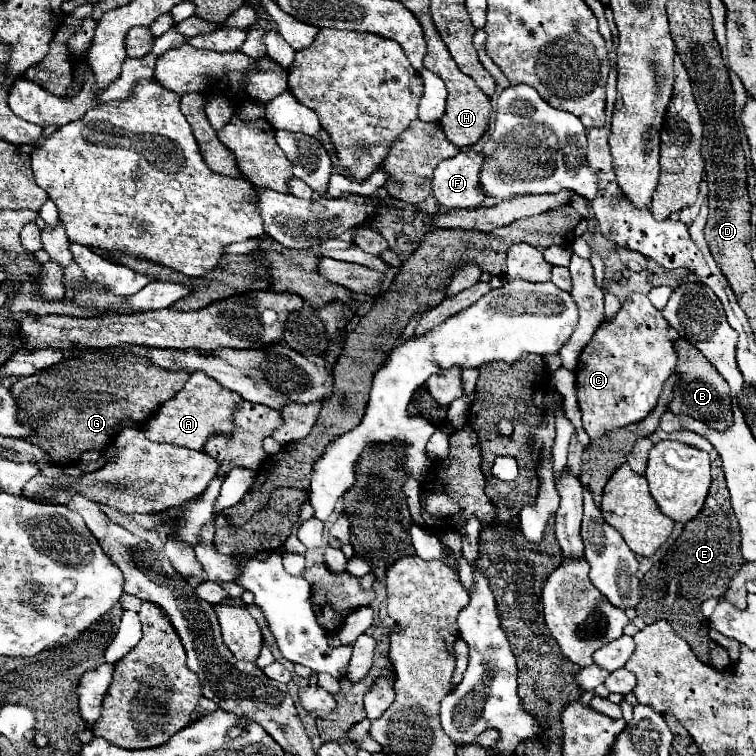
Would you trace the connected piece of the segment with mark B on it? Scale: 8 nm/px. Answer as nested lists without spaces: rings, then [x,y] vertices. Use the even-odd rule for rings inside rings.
[[[677,340],[675,350],[679,354],[677,372],[681,376],[675,398],[669,404],[669,410],[675,414],[687,414],[691,418],[701,420],[713,430],[727,430],[733,426],[733,410],[731,410],[731,388],[725,382],[725,378],[713,368],[713,364],[687,340]]]

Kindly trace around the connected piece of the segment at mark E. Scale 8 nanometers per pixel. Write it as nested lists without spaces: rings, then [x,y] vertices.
[[[721,460],[711,462],[711,488],[701,512],[683,526],[683,532],[673,544],[665,544],[653,558],[653,566],[641,576],[637,616],[645,624],[667,620],[675,634],[691,644],[693,654],[701,662],[709,662],[709,652],[715,642],[709,638],[709,620],[701,614],[701,604],[707,598],[719,598],[729,588],[735,572],[745,564],[739,552],[739,524],[731,508],[729,490]]]

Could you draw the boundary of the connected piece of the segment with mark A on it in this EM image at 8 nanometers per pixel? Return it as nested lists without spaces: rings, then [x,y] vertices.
[[[195,372],[191,378],[185,382],[185,386],[177,392],[177,396],[169,398],[159,412],[149,420],[145,426],[145,436],[151,442],[169,442],[177,446],[187,446],[195,450],[203,450],[207,440],[215,434],[223,436],[233,436],[235,426],[233,426],[233,416],[237,414],[237,404],[243,398],[237,392],[231,392],[217,384],[213,378]]]

